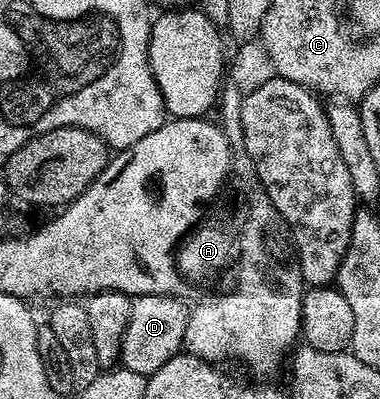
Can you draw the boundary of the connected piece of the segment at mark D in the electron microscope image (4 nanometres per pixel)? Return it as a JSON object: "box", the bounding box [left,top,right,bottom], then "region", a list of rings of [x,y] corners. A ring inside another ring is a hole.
{"box":[120,294,190,377],"region":[[[163,294],[137,295],[133,299],[130,320],[120,345],[120,362],[128,371],[151,377],[158,368],[168,363],[184,346],[186,324],[190,310],[179,298]]]}

